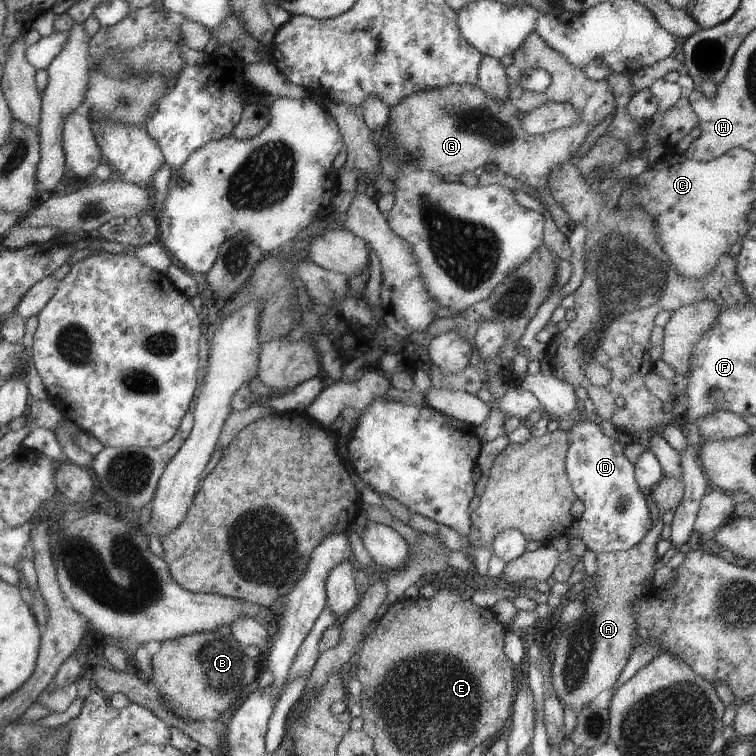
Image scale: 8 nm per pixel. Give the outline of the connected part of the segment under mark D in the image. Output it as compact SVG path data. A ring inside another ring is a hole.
M581 419L576 425L565 427L569 434L569 450L566 452L565 467L570 487L583 503L583 513L571 524L567 538L578 536L588 550L594 553L624 551L637 544L650 529L650 516L645 493L641 492L634 477L634 466L623 453L624 447L615 438L605 436L596 421Z

